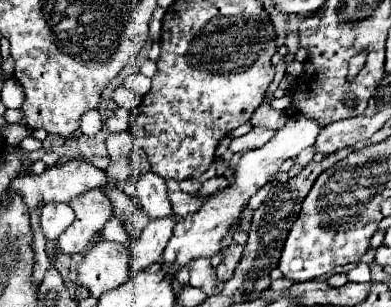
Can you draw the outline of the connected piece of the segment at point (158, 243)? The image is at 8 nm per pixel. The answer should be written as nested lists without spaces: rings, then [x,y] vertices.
[[[171,214],[169,218],[155,218],[151,220],[143,234],[135,240],[135,248],[129,270],[131,274],[137,274],[139,270],[145,270],[153,262],[161,262],[161,254],[165,250],[167,240],[173,234],[173,226],[177,224],[177,216]]]

